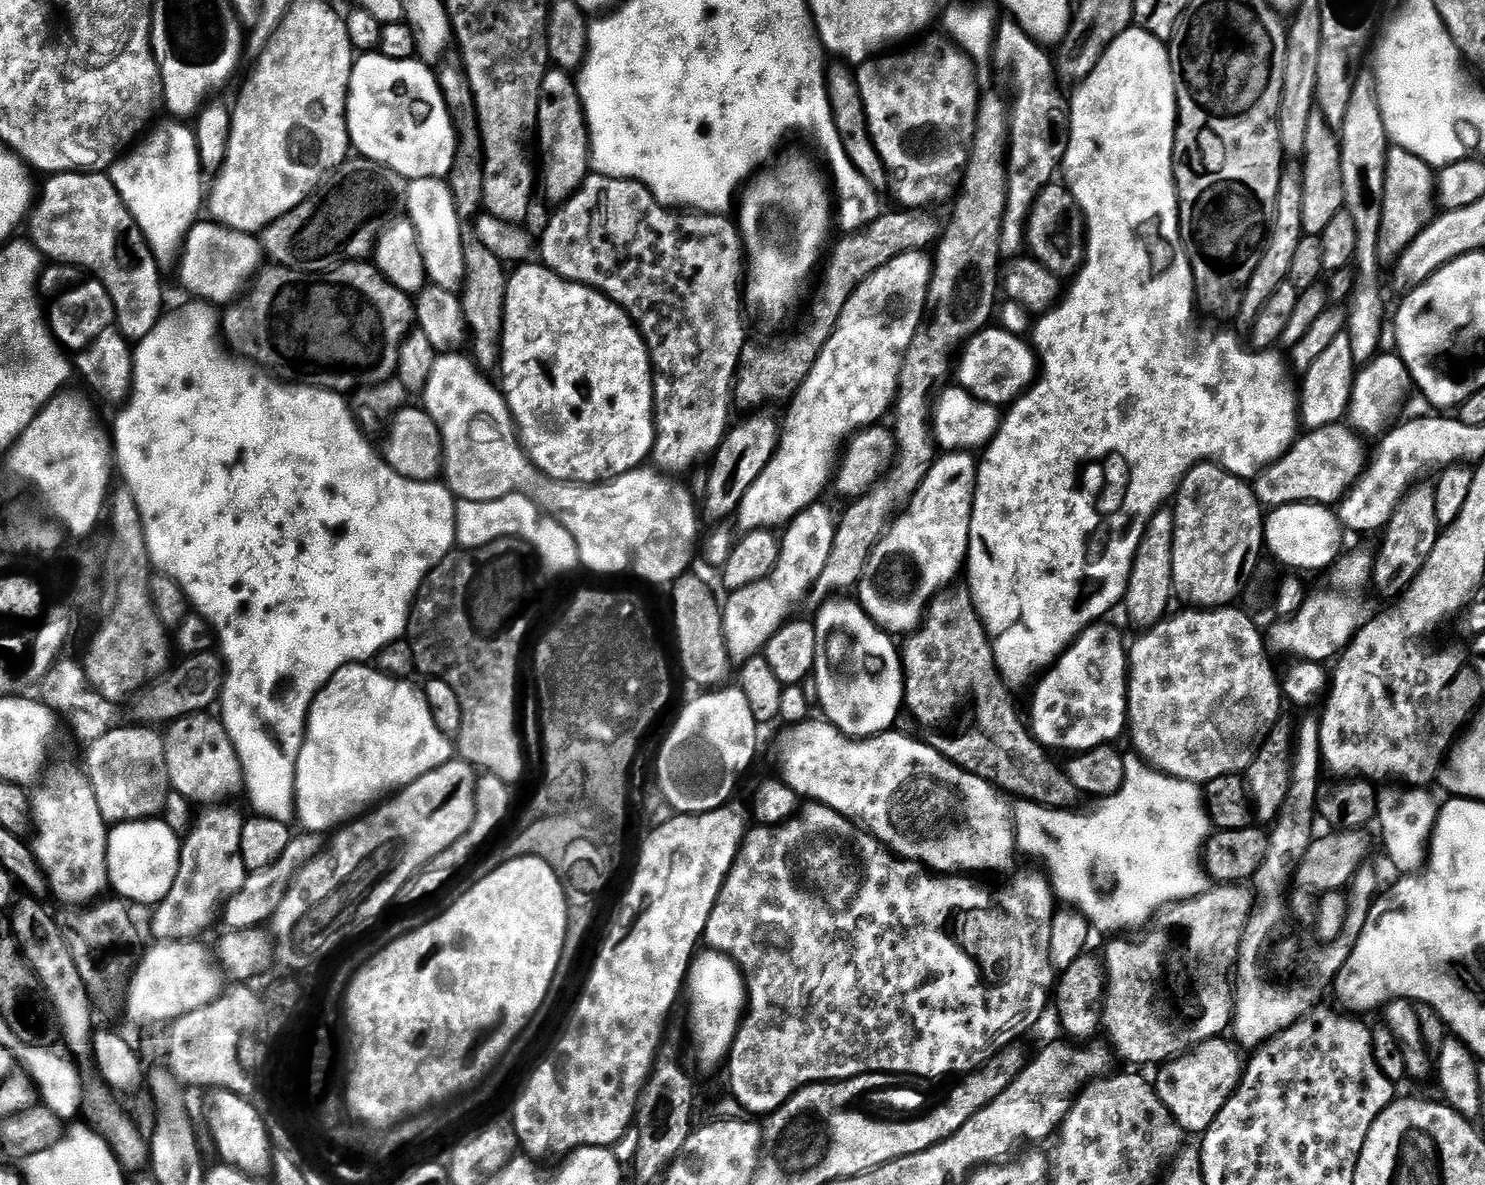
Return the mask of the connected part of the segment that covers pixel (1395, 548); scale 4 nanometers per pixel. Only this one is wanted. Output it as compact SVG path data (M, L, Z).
M1421 483L1413 487L1392 511L1392 520L1386 527L1388 541L1381 546L1380 554L1378 552L1374 558L1374 588L1382 595L1393 598L1403 596L1414 578L1418 578L1422 566L1426 566L1426 558L1430 558L1430 550L1434 550L1442 531L1434 510L1435 493L1435 487L1431 483Z

